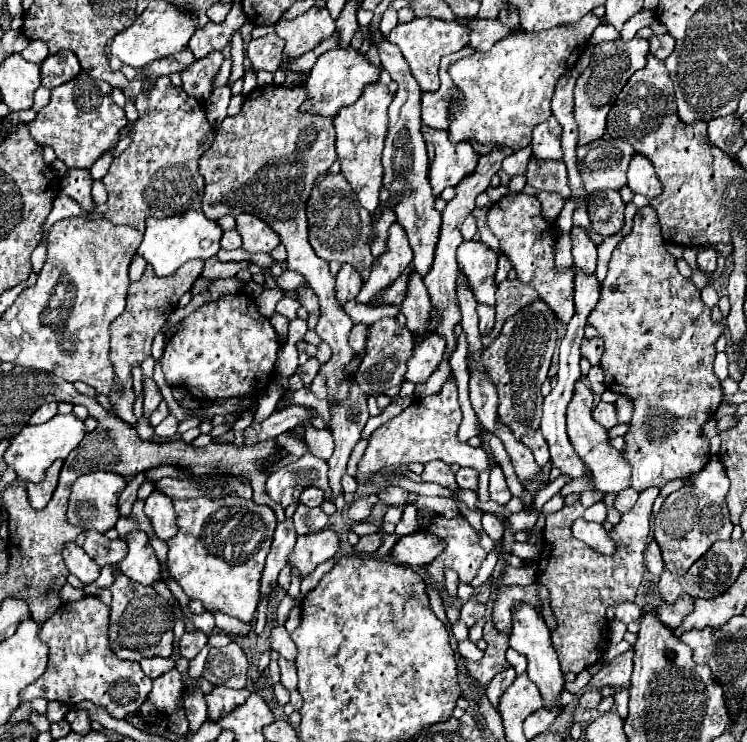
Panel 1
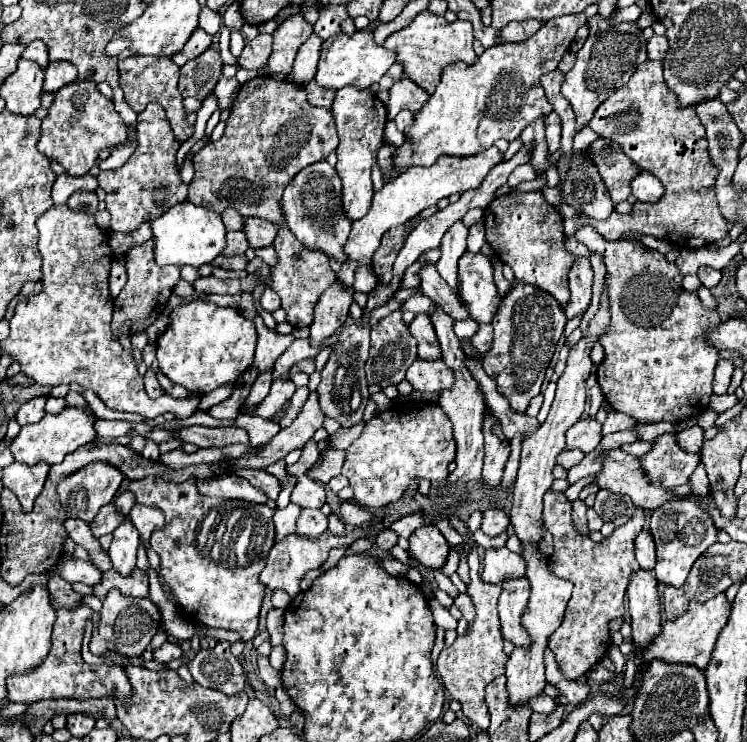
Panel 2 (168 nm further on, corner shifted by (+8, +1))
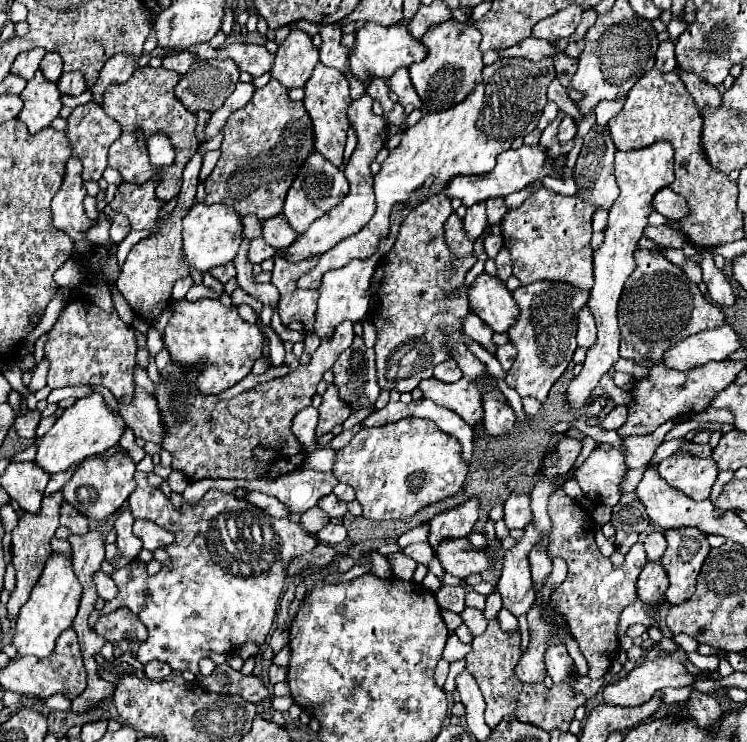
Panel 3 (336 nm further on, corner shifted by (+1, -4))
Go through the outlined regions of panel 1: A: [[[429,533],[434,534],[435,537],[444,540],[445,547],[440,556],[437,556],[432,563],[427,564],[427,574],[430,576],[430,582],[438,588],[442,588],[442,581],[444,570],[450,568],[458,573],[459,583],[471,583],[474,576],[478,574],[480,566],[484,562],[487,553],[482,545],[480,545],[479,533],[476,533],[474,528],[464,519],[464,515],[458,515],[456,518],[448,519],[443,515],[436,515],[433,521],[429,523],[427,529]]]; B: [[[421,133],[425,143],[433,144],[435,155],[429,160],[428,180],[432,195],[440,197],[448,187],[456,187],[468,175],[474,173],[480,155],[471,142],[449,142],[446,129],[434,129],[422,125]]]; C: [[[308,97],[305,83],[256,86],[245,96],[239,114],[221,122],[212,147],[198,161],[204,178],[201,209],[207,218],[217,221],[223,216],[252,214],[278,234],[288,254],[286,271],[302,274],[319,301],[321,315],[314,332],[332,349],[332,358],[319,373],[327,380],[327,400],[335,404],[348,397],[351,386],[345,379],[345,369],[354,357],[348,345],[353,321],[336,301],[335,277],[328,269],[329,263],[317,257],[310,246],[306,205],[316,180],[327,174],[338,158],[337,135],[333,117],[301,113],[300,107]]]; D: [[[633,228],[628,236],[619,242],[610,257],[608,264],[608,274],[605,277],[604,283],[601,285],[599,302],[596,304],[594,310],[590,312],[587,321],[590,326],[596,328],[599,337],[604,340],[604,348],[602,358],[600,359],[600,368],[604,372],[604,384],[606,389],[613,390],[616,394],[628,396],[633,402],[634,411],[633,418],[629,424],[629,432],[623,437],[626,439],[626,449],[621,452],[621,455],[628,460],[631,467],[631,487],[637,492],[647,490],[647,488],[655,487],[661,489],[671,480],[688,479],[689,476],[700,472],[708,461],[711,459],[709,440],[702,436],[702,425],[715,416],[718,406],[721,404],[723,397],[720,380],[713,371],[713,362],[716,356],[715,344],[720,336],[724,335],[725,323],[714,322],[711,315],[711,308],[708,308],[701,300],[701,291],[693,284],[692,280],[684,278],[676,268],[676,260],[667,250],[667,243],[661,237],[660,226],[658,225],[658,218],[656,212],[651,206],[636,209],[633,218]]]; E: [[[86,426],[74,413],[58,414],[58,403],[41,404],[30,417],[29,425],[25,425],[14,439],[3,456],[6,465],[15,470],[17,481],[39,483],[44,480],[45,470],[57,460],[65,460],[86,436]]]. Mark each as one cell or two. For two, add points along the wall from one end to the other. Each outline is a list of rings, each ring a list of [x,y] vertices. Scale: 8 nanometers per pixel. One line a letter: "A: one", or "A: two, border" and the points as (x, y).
A: one
B: one
C: one
D: one
E: two, border (57, 414), (43, 423), (29, 425)

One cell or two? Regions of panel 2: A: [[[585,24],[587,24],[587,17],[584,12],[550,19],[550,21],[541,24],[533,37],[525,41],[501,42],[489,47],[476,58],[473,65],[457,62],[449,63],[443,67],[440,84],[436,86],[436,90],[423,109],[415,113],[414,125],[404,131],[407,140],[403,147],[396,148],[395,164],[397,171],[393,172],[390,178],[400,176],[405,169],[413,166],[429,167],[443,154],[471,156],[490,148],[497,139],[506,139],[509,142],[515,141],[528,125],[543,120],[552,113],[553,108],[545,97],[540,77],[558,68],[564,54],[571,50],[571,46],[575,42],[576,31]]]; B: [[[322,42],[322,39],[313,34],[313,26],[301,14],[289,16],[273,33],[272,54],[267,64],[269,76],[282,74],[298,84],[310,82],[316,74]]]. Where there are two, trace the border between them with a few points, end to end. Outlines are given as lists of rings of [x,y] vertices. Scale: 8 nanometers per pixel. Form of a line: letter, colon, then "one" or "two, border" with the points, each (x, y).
A: one
B: two, border (313, 34), (297, 50), (292, 66), (286, 76)

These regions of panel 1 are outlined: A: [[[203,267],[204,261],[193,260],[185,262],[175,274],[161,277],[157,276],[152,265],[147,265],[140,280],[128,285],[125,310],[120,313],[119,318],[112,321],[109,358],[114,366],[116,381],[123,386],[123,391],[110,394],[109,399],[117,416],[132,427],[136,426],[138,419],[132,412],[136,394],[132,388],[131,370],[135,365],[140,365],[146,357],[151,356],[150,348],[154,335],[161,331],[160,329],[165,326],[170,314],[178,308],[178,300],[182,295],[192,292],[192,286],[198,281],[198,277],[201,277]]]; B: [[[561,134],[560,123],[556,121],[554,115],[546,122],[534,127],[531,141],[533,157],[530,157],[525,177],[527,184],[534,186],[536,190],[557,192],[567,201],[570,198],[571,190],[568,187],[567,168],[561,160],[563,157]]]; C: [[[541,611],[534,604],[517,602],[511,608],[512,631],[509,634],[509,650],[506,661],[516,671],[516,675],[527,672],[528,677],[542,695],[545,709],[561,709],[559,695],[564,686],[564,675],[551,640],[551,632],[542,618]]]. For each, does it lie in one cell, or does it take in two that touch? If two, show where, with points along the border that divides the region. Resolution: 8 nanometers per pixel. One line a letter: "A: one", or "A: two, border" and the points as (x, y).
A: one
B: two, border (533, 157), (547, 159), (560, 160)
C: two, border (509, 649), (519, 651), (525, 657), (527, 671)

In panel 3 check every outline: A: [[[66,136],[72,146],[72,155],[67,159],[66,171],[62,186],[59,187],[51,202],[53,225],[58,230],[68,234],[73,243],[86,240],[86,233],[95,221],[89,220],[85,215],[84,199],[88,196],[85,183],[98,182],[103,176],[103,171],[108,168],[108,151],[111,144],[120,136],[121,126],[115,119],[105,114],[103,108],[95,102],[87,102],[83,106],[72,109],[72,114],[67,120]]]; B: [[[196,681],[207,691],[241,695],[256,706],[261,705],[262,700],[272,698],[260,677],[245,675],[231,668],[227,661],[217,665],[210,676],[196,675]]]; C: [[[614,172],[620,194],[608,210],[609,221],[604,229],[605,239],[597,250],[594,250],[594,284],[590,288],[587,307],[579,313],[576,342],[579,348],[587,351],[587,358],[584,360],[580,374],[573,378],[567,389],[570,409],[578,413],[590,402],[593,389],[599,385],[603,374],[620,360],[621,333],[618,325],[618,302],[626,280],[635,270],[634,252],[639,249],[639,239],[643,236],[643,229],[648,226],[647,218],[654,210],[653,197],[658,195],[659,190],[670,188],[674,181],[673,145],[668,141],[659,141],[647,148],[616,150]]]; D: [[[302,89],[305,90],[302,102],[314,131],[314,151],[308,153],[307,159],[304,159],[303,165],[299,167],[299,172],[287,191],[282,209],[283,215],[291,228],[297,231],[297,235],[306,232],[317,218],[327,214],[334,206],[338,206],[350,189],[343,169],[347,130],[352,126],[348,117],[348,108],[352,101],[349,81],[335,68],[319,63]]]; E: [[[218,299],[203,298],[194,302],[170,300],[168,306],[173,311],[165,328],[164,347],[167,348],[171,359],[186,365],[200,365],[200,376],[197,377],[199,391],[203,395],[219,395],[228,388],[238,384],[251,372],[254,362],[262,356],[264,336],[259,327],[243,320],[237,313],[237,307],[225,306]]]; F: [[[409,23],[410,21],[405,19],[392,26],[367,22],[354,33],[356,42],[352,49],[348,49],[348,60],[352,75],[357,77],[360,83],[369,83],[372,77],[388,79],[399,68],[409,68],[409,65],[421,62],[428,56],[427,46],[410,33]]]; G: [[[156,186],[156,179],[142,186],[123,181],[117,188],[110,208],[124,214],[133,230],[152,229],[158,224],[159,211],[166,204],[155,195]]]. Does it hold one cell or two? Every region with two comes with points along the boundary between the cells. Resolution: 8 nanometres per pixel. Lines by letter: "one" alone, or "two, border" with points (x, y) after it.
A: two, border (72, 155), (75, 154), (82, 164), (81, 179), (84, 183)
B: one
C: two, border (587, 306), (596, 329), (596, 340), (588, 351)
D: two, border (314, 151), (318, 151), (334, 165), (342, 168)
E: one
F: one
G: one

